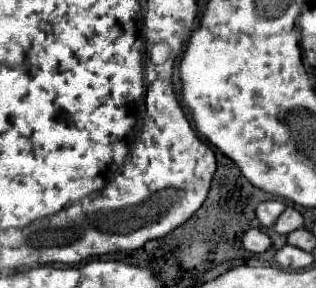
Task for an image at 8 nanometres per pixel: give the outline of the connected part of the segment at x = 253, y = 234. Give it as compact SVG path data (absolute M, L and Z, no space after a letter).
M253 228L253 230L247 230L247 232L245 232L245 236L243 236L243 246L245 246L249 252L261 254L261 252L267 252L267 250L271 248L271 238L269 238L265 232Z

